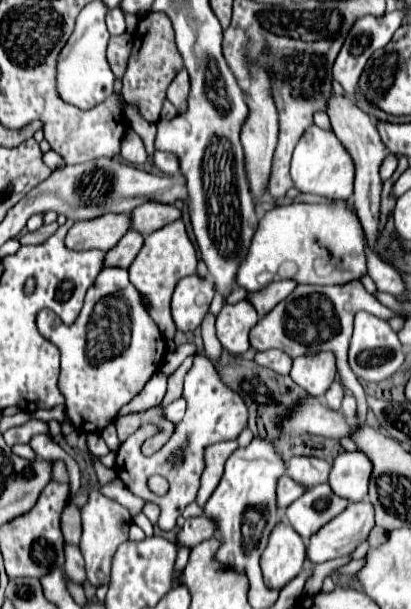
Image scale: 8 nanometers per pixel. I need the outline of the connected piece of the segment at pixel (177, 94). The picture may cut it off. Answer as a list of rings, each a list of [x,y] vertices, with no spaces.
[[[180,70],[180,72],[178,72],[178,76],[174,76],[172,84],[168,86],[168,100],[178,108],[178,112],[182,112],[182,110],[186,108],[188,90],[190,90],[188,72],[186,72],[186,70]]]

